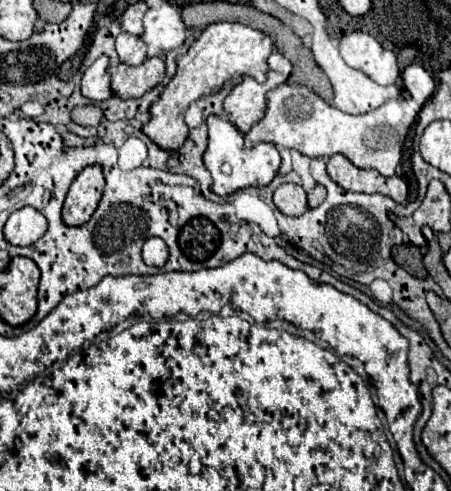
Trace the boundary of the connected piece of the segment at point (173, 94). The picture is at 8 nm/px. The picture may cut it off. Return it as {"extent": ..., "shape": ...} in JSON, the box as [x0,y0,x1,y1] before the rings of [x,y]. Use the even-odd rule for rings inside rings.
{"extent":[142,22,272,150],"shape":[[[240,22],[210,24],[190,46],[190,50],[176,60],[178,72],[160,94],[160,100],[152,104],[152,120],[142,128],[144,134],[164,150],[178,150],[188,136],[188,126],[184,122],[188,106],[206,94],[218,92],[224,86],[224,82],[230,80],[234,74],[252,76],[254,80],[264,82],[268,74],[268,56],[272,52],[272,38],[252,26]]]}

